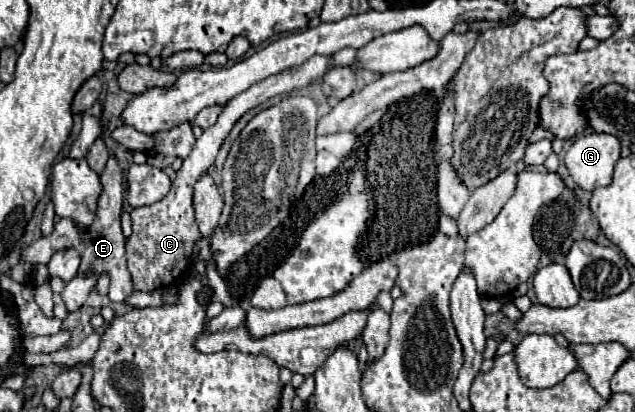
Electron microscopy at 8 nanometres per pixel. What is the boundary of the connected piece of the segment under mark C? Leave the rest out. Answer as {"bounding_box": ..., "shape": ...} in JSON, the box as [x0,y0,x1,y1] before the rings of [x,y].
{"bounding_box":[125,54,333,292],"shape":[[[315,54],[305,64],[301,64],[299,68],[295,66],[295,68],[287,68],[279,74],[273,74],[273,76],[249,86],[239,96],[235,96],[225,106],[225,110],[221,112],[217,122],[213,126],[209,126],[201,134],[201,138],[197,138],[191,154],[183,160],[183,168],[177,172],[177,178],[173,180],[169,194],[151,206],[141,206],[141,208],[135,208],[131,212],[133,234],[127,240],[127,246],[125,246],[127,254],[125,256],[127,256],[127,268],[129,268],[135,290],[153,292],[153,290],[163,288],[163,286],[179,284],[191,272],[191,266],[195,264],[193,246],[201,236],[197,222],[195,222],[195,212],[193,212],[193,180],[197,180],[197,176],[201,176],[201,172],[207,172],[207,168],[215,162],[219,146],[225,140],[225,136],[231,132],[233,124],[253,106],[259,106],[273,96],[281,96],[281,94],[287,94],[291,90],[305,88],[307,84],[319,80],[325,74],[327,66],[331,66],[331,62],[333,62],[331,56]]]}

